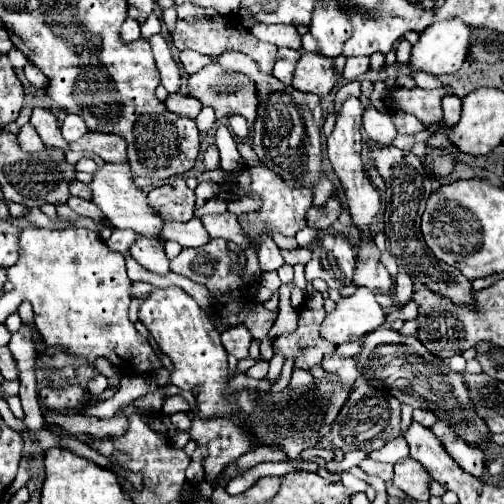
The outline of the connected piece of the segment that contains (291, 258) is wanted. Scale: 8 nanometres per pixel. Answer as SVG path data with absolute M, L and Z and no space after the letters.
M297 248L297 250L291 250L291 252L281 250L281 254L283 254L285 262L291 264L291 266L295 266L295 264L303 264L305 266L311 260L311 250L309 248Z

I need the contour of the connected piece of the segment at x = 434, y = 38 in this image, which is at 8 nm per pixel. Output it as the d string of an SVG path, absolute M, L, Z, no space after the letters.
M449 18L443 22L433 22L419 34L419 42L411 50L411 68L423 70L427 74L453 74L461 68L467 58L467 48L471 44L471 26L463 24L459 18Z

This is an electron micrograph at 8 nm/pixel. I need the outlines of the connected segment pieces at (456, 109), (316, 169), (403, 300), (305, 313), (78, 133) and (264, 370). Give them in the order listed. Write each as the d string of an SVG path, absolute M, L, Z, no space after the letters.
M445 96L443 98L443 124L447 128L453 128L459 122L461 116L461 98L459 96Z
M185 50L179 56L187 74L195 74L197 70L205 68L207 64L219 64L227 72L241 72L255 82L257 88L257 120L253 126L253 150L257 158L271 168L277 176L281 176L289 186L305 186L313 192L313 206L325 208L325 202L337 190L335 182L323 174L321 170L321 98L311 92L299 92L293 86L277 84L275 78L257 70L255 62L237 52L221 52L219 56L203 56L193 50Z
M399 272L397 282L395 282L393 298L379 298L379 304L381 306L397 306L397 308L401 308L401 306L405 306L411 300L411 296L413 296L411 288L413 288L411 278L405 272Z
M309 284L305 302L299 308L297 330L275 338L273 352L283 354L285 360L293 358L295 360L293 368L303 368L305 372L311 372L313 366L321 366L323 358L335 352L335 344L323 340L319 334L323 320L325 320L323 296L315 292Z
M69 114L69 116L63 120L61 134L63 134L63 138L67 140L67 144L71 144L73 140L79 140L79 138L81 138L85 132L87 132L87 128L85 128L85 122L83 122L79 116L75 116L75 114Z
M259 361L246 371L246 375L257 380L264 379L269 370L268 361Z

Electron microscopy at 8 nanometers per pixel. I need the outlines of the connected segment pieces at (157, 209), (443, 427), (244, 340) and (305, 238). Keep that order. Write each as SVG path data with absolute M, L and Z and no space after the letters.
M175 176L173 182L167 182L163 186L157 186L147 192L147 200L157 216L163 216L165 220L177 220L185 222L193 218L195 212L195 194L185 184L183 176Z
M437 420L435 426L431 426L431 432L435 432L435 436L439 438L439 442L443 444L443 448L447 450L447 454L469 474L473 476L481 476L485 472L485 454L479 448L473 448L469 444L465 444L461 438L457 438L453 434L453 430L449 428L447 422Z
M237 324L237 326L231 326L221 332L221 342L223 342L225 350L229 354L233 354L237 360L247 358L247 350L249 350L251 340L253 338L251 338L249 328L245 324Z
M303 228L301 232L297 232L297 242L299 242L299 246L309 246L319 234L321 234L321 230L317 230L317 228Z

